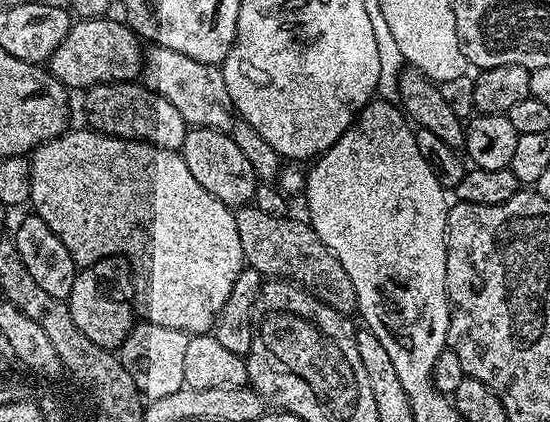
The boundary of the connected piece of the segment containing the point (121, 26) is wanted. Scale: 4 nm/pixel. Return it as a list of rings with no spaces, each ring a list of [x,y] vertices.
[[[108,16],[77,19],[69,34],[59,43],[47,68],[62,85],[70,90],[84,91],[90,85],[112,81],[137,81],[143,73],[143,42],[124,20],[109,21]]]

